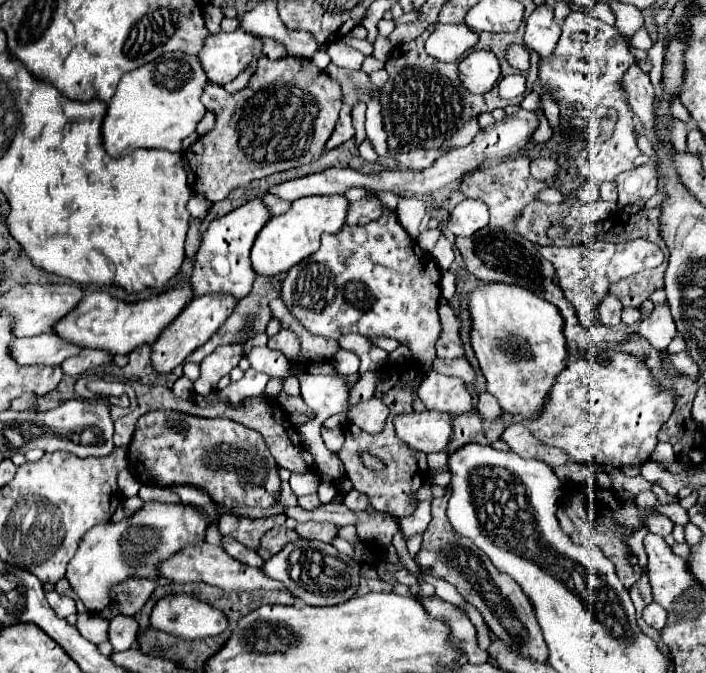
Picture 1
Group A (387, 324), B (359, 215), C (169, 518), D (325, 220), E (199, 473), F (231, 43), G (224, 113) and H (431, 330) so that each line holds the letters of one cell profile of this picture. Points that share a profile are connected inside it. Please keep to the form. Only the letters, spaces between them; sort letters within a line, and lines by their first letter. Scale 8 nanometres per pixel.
A H
B
C
D
E
F
G

